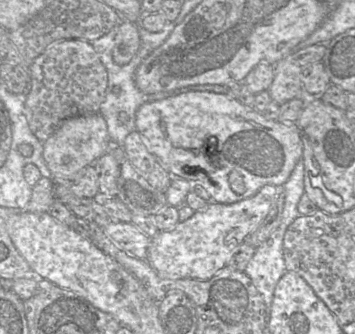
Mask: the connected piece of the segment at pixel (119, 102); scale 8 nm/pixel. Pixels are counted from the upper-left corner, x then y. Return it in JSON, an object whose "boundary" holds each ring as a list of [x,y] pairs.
{"boundary":[[[168,21],[165,24],[164,28],[157,33],[151,33],[145,28],[143,28],[138,22],[136,23],[138,25],[139,35],[141,40],[140,47],[134,58],[125,65],[116,64],[112,58],[112,49],[114,46],[114,38],[117,33],[117,26],[107,34],[91,42],[94,50],[99,55],[99,58],[108,74],[108,85],[106,88],[105,99],[101,104],[99,114],[101,114],[104,117],[107,123],[107,129],[110,136],[110,140],[114,146],[121,146],[125,138],[131,132],[136,131],[136,126],[135,126],[136,112],[141,105],[147,102],[158,101],[170,96],[174,96],[186,92],[192,92],[192,91],[203,91],[203,92],[213,92],[213,93],[224,92],[223,85],[212,85],[212,84],[184,86],[172,91],[156,92],[152,94],[146,94],[141,92],[135,83],[136,69],[150,53],[152,53],[156,48],[158,48],[165,42],[165,40],[169,37],[171,32],[176,27],[176,21]]]}

